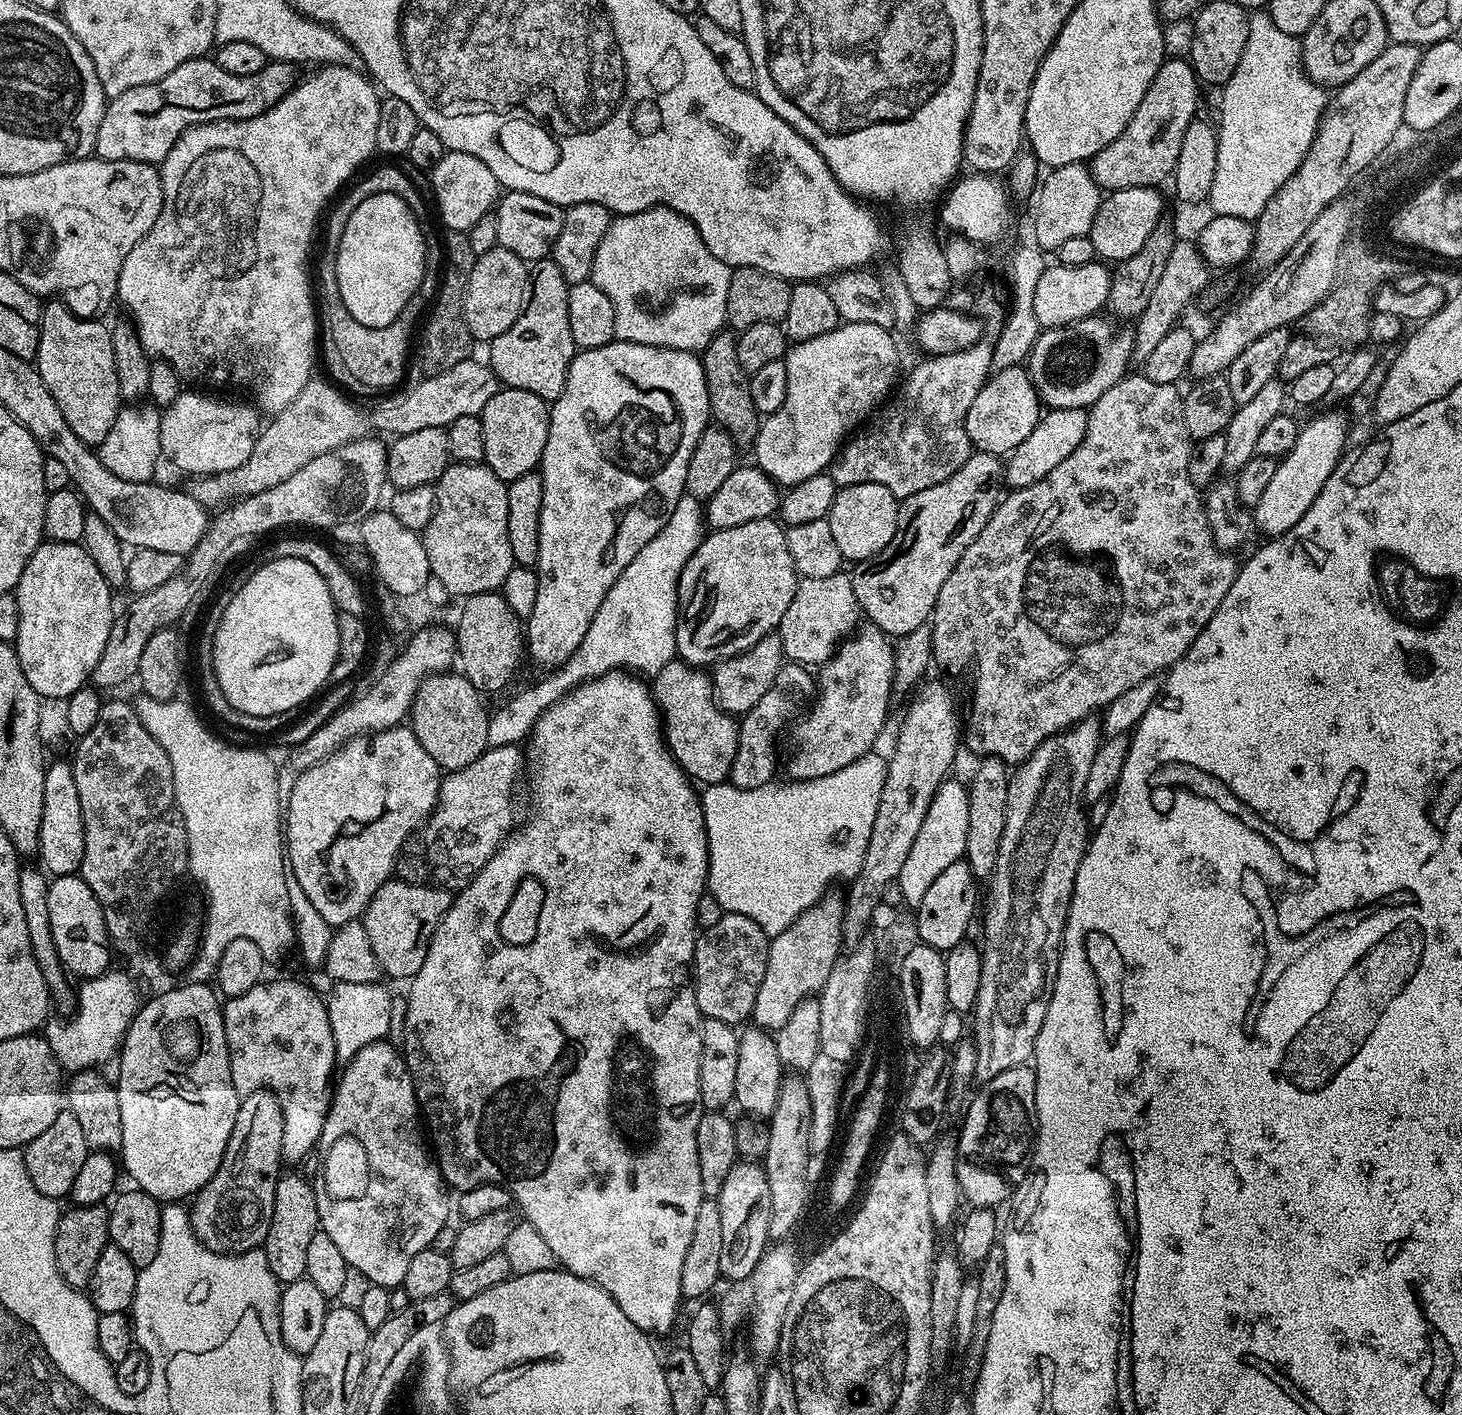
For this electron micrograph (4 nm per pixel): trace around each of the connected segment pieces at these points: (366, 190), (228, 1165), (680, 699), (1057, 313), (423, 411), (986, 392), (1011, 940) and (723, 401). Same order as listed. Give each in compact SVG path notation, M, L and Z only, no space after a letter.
M380 168L377 172L370 173L365 180L359 180L360 179L357 179L355 183L335 201L335 204L337 203L336 209L334 209L334 204L331 211L327 213L327 216L329 215L328 233L324 236L324 253L320 256L318 304L320 308L325 308L326 311L330 313L332 333L336 336L336 344L340 344L340 352L344 352L344 360L348 360L348 368L352 368L352 372L356 372L356 376L360 376L360 380L368 380L368 384L385 384L389 390L392 390L392 380L403 381L405 379L406 369L410 364L410 345L414 340L412 327L415 326L416 319L418 319L418 324L418 321L426 312L426 304L424 308L425 293L423 291L415 292L410 298L407 308L402 310L402 314L398 314L398 318L394 318L394 322L390 322L390 326L382 326L381 328L362 326L362 322L355 320L350 314L350 310L346 310L346 306L338 294L338 282L336 281L336 247L340 245L340 239L342 238L344 227L350 218L350 214L354 214L354 206L358 206L360 200L370 198L374 194L389 192L395 196L400 196L402 202L406 202L406 206L412 208L412 213L416 215L417 218L424 218L424 215L428 212L428 208L424 205L424 200L420 197L419 190L412 185L411 178L400 168Z
M252 1092L241 1099L238 1118L234 1118L234 1130L230 1130L230 1142L226 1142L226 1154L222 1154L222 1162L214 1178L206 1182L204 1189L196 1193L190 1204L194 1234L210 1250L237 1256L240 1252L249 1252L263 1245L270 1230L270 1218L274 1214L274 1190L282 1175L283 1129L282 1106L272 1092Z
M677 658L671 660L656 676L651 677L650 687L652 697L656 700L657 709L662 717L662 731L664 742L672 752L672 757L680 764L680 769L693 781L701 785L722 784L727 781L728 771L734 762L734 754L738 750L738 734L740 733L737 721L724 712L716 704L712 693L712 677L707 671L691 667Z
M1059 262L1047 265L1034 293L1034 313L1041 329L1057 328L1097 315L1107 305L1112 272L1100 262L1086 266L1066 266Z
M475 358L458 362L458 366L450 366L450 370L442 374L425 376L411 386L413 388L405 387L377 399L380 401L377 402L376 409L370 412L370 424L377 433L392 432L393 437L398 437L414 434L414 430L447 429L454 422L454 418L479 416L486 402L490 402L490 398L494 398L498 391L498 381L492 369L487 363L480 361L479 364Z
M1017 366L997 371L978 390L978 398L966 410L964 429L975 451L1004 458L1030 438L1030 430L1034 430L1041 415L1040 395L1028 376L1027 367Z
M1096 718L1082 720L1065 732L1046 738L1046 742L1037 746L1034 754L1030 754L1030 758L1011 773L1005 826L998 842L996 868L990 877L988 913L984 916L982 986L976 988L978 1002L970 1013L971 1027L972 1024L976 1027L977 1081L998 1078L1002 1070L1028 1064L1036 1051L1038 1030L1042 1030L1058 974L1060 943L1064 940L1074 878L1090 839L1083 792L1090 764L1101 743L1101 721Z
M717 334L704 347L702 359L704 361L704 377L708 391L708 410L711 419L719 427L730 433L737 445L751 445L756 439L756 432L761 426L762 417L756 411L754 398L750 398L749 373L742 370L742 362L738 362L738 346L736 336Z

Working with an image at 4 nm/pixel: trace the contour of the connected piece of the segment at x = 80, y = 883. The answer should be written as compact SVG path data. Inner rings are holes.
M78 874L57 876L49 883L46 902L50 906L50 930L54 934L54 946L58 946L58 958L73 977L100 976L113 967L114 949L108 940L106 922L102 918L102 906L94 898L94 890Z

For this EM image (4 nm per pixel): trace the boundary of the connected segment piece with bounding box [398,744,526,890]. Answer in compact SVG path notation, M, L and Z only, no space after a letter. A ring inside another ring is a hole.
M511 744L488 747L470 766L447 773L441 779L440 798L432 815L407 845L399 875L411 884L434 884L452 890L466 887L517 827L516 783L521 783L525 772L525 753L520 744Z

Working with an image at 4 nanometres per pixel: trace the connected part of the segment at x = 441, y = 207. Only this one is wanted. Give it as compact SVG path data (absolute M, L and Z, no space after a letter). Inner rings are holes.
M445 151L442 162L438 162L438 166L434 166L430 173L430 180L432 192L436 195L436 208L440 211L440 220L448 232L470 231L495 209L502 195L502 186L494 178L490 166L474 158L474 154L465 152Z

